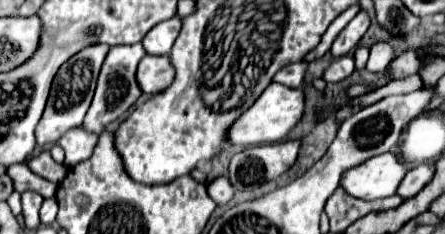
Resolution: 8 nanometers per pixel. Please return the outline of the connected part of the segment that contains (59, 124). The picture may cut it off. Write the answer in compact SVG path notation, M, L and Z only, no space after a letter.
M90 44L90 46L82 48L80 52L76 52L70 60L66 60L60 66L60 70L52 82L52 90L50 90L50 96L46 102L46 110L44 110L44 114L36 126L36 144L40 148L58 142L68 130L78 128L82 124L82 120L90 108L92 94L96 88L96 78L98 78L100 66L102 66L108 50L110 50L108 44Z

